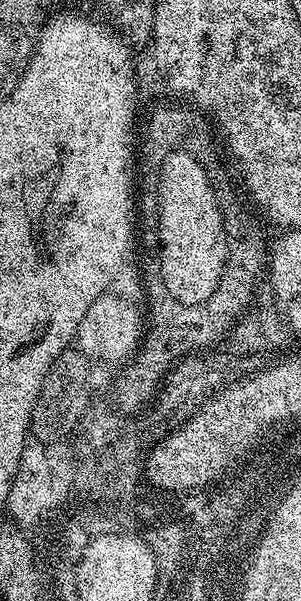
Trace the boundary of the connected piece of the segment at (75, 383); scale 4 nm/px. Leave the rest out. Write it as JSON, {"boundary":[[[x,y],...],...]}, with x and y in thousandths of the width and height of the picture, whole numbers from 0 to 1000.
{"boundary":[[[233,581],[183,594],[183,607],[156,621],[143,634],[143,647],[130,647],[130,661],[116,667],[103,724],[126,737],[199,739],[216,729],[239,725],[269,705],[269,696],[302,676],[296,664],[296,636],[309,631],[302,601],[272,584]]]}

